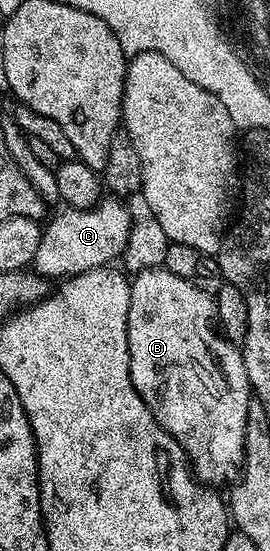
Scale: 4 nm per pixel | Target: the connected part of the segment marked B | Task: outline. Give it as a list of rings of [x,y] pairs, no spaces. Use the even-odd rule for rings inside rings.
[[[161,266],[139,272],[130,280],[128,302],[128,354],[132,386],[144,398],[152,418],[186,451],[190,467],[207,486],[229,485],[239,479],[244,454],[244,422],[252,389],[244,370],[244,358],[237,343],[230,343],[216,327],[215,297],[196,290],[192,282],[176,278]]]

